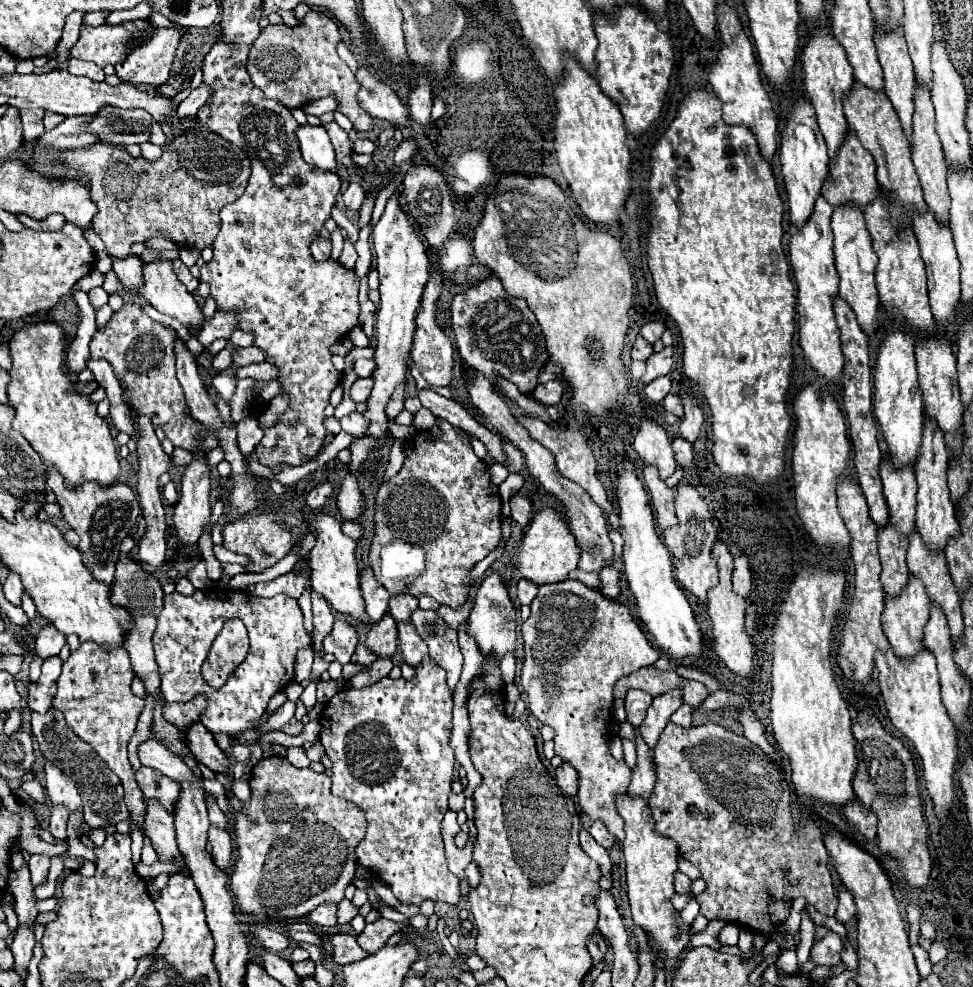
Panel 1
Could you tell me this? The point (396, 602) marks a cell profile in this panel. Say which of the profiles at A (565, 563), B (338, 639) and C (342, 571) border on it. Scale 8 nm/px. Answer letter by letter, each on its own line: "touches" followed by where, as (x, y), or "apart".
A: apart
B: apart
C: apart

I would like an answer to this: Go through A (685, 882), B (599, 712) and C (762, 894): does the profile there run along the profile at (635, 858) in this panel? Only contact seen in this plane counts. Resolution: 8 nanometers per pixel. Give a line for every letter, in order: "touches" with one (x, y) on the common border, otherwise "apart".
A: touches (673, 881)
B: touches (620, 814)
C: touches (660, 834)

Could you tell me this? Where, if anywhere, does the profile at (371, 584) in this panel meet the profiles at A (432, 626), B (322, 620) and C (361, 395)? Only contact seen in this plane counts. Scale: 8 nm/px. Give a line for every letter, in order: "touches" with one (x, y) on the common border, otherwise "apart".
A: apart
B: apart
C: apart

